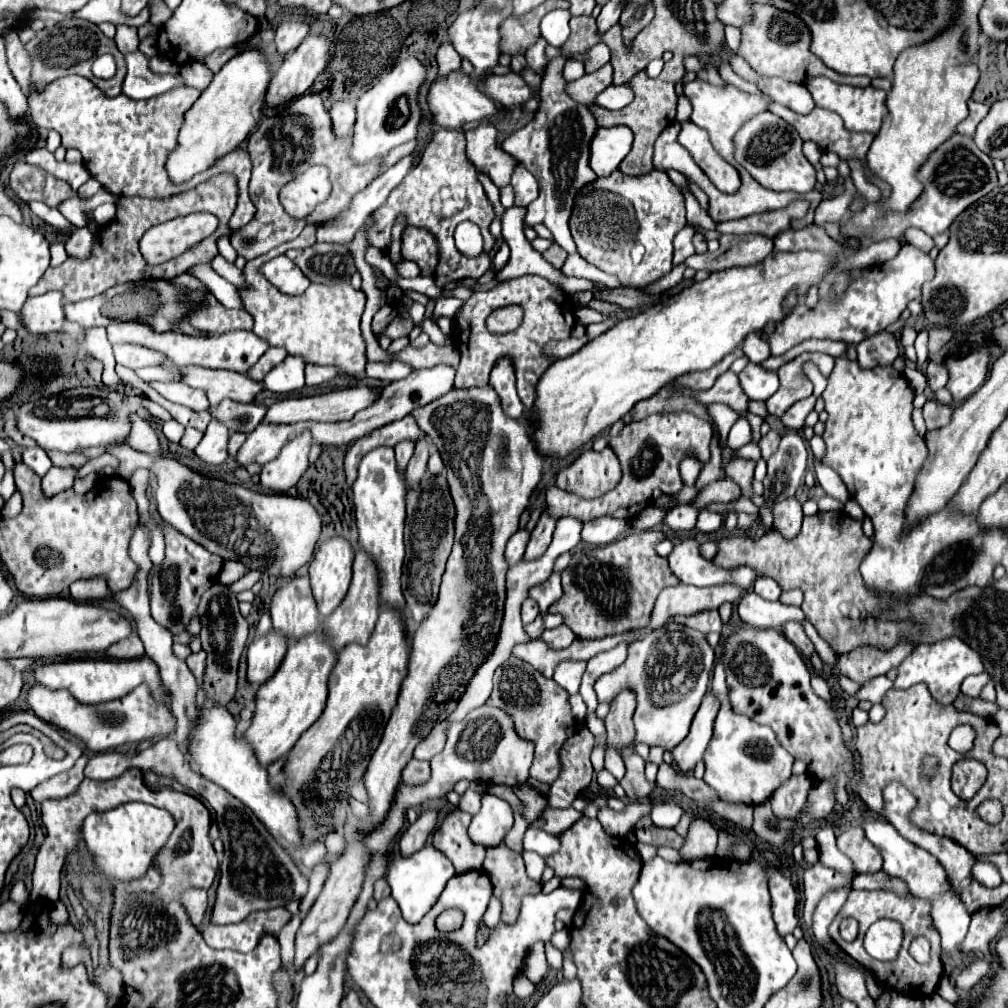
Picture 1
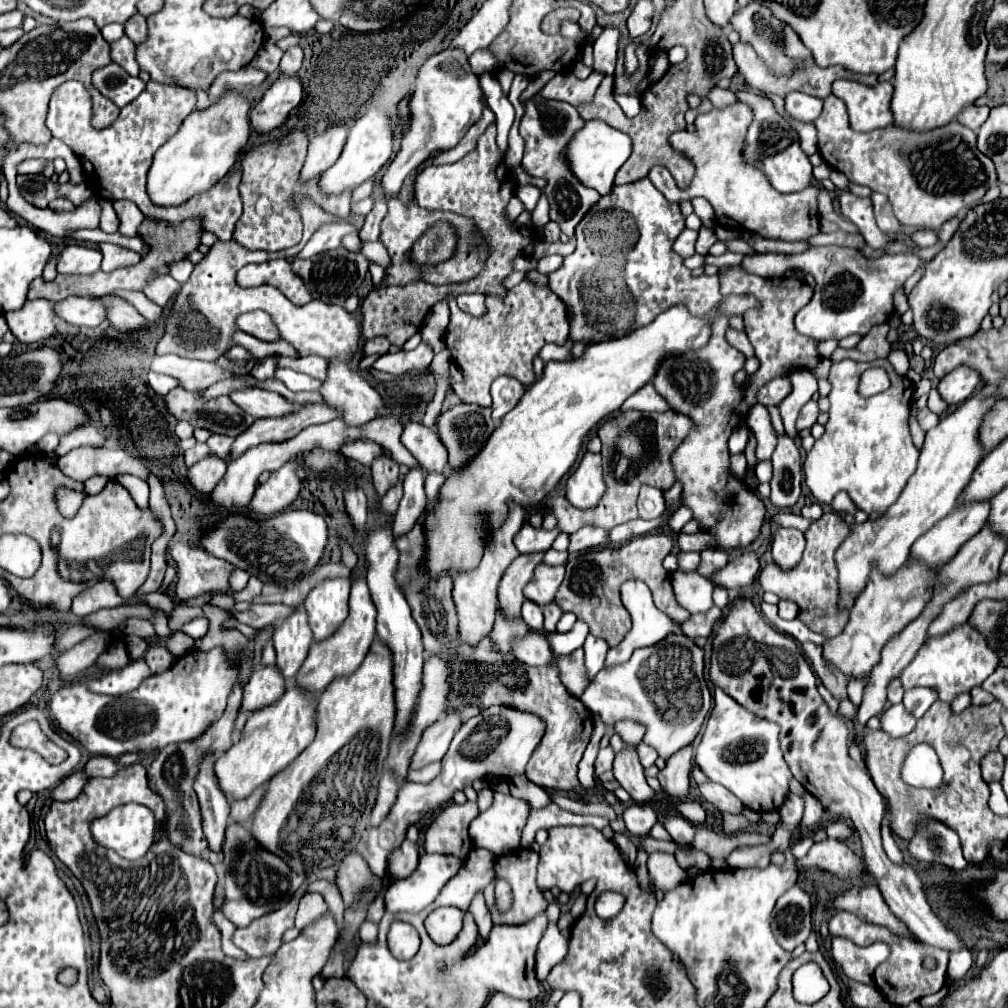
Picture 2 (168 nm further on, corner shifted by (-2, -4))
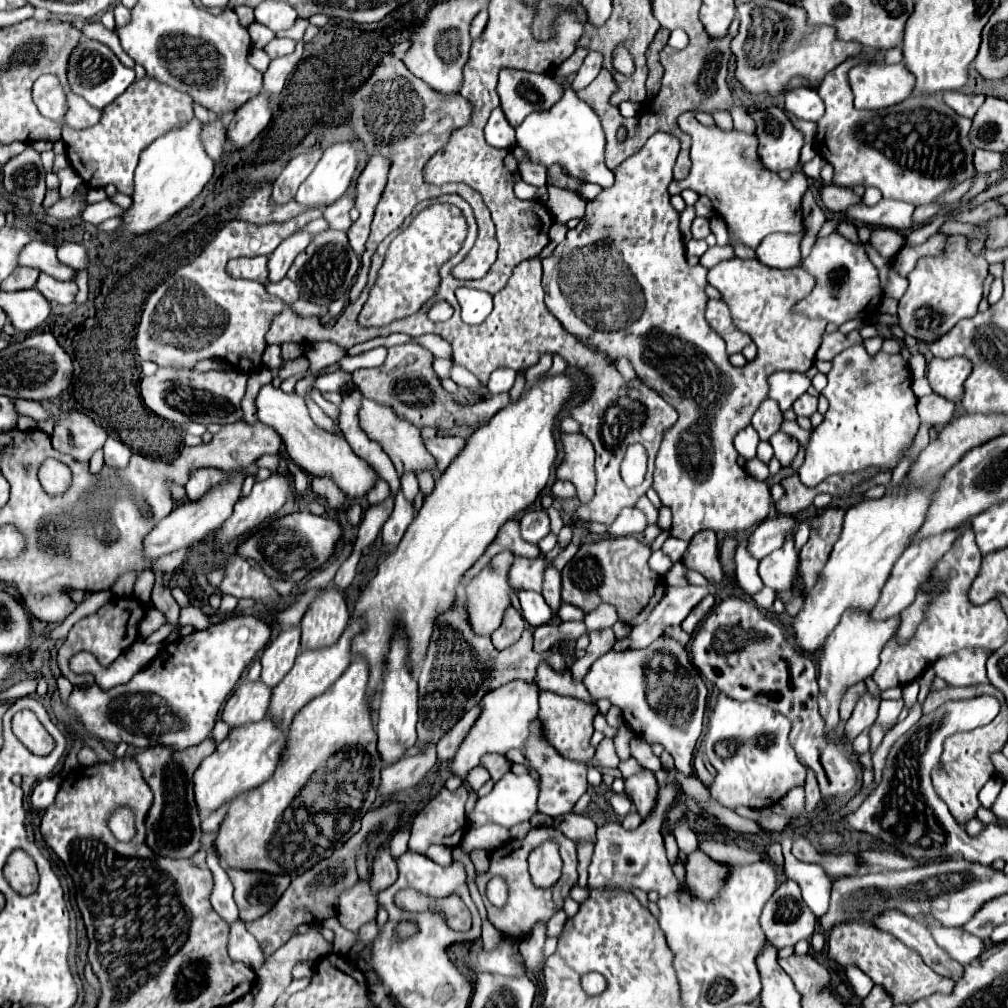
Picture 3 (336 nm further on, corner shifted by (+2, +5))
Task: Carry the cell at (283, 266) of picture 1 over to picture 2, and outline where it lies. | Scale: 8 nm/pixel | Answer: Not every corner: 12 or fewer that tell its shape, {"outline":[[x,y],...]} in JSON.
{"outline":[[288,260],[248,264],[240,286],[276,286],[292,304],[312,300]]}

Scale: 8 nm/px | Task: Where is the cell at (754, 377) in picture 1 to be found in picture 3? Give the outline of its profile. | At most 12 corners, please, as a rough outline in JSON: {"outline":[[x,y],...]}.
{"outline":[[778,371],[770,397],[786,411],[812,381],[806,373]]}

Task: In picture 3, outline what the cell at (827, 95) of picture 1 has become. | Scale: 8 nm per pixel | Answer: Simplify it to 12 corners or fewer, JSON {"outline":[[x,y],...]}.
{"outline":[[862,63],[848,75],[856,109],[910,97],[904,63]]}

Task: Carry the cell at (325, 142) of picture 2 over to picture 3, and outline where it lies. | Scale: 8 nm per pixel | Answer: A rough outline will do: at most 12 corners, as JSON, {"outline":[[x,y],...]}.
{"outline":[[322,151],[294,157],[274,181],[270,201],[284,205],[312,173]]}

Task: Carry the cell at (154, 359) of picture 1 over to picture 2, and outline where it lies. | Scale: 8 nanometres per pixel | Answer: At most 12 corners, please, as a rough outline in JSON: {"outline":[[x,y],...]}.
{"outline":[[154,356],[152,368],[186,390],[200,390],[232,372],[214,360]]}

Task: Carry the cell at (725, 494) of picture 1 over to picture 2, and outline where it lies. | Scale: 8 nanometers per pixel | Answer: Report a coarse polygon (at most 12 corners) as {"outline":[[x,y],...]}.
{"outline":[[680,506],[678,512],[668,520],[674,532],[680,532],[692,518],[688,506]]}

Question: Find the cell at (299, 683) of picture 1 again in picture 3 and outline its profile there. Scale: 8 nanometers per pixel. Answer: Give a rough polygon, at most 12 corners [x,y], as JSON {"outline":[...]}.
{"outline":[[268,717],[232,729],[194,771],[210,815],[274,773],[284,745]]}

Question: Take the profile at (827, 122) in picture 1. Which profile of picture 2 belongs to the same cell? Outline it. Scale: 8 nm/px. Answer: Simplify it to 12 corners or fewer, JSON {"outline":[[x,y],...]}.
{"outline":[[832,94],[818,152],[938,230],[996,184],[976,134],[854,132]]}

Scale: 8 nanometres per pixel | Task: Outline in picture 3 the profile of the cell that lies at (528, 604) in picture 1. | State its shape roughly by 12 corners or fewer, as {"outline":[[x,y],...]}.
{"outline":[[518,591],[522,617],[540,627],[552,619],[542,593]]}

